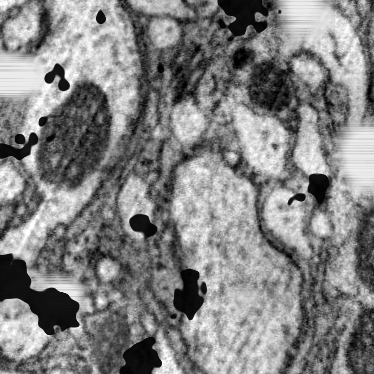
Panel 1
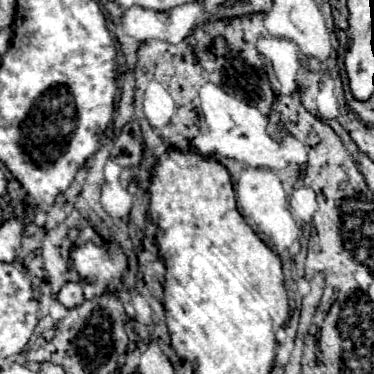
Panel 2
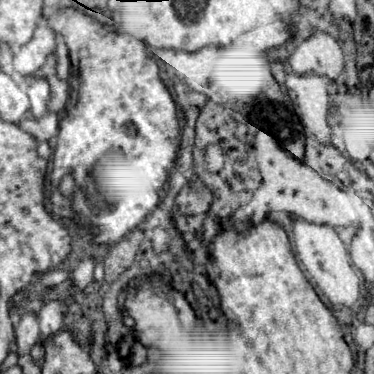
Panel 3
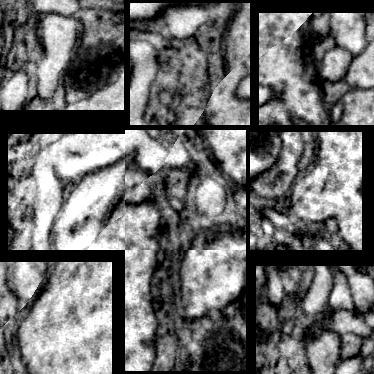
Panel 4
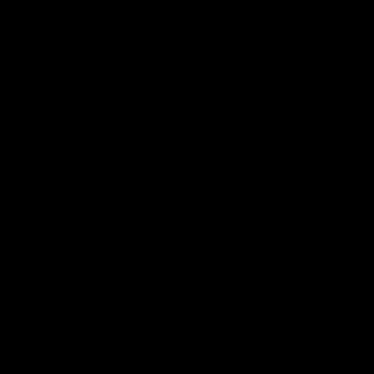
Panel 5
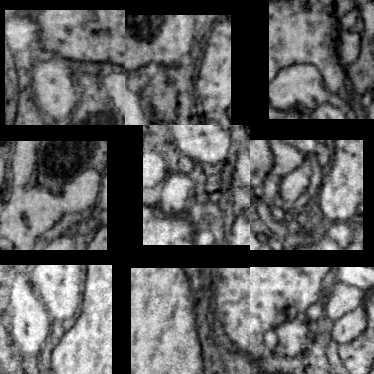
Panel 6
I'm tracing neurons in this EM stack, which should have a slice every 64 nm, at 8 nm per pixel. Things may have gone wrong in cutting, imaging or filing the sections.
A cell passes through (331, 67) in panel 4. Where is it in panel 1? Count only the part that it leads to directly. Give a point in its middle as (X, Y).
(28, 27)

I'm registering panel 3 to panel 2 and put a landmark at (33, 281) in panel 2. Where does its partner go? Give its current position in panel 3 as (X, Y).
(94, 339)

